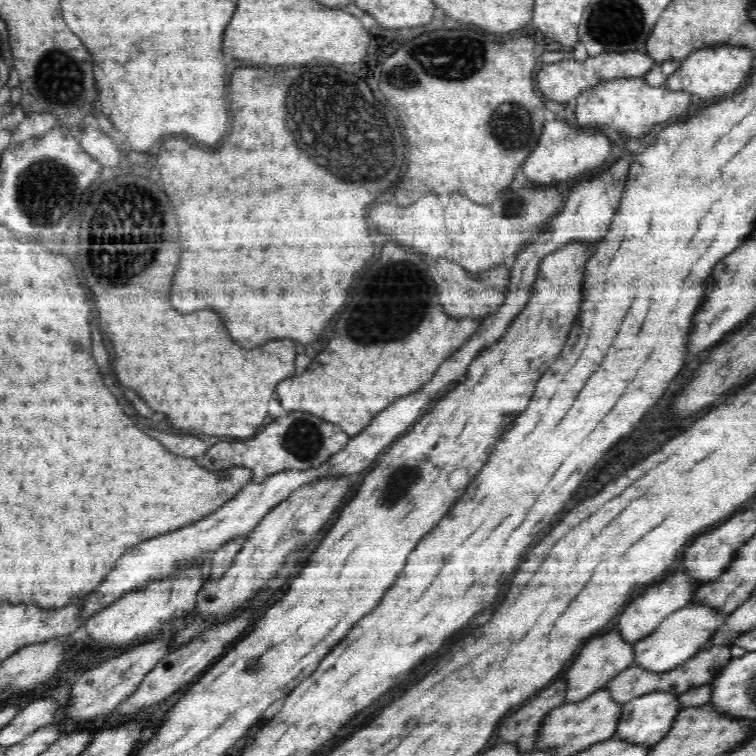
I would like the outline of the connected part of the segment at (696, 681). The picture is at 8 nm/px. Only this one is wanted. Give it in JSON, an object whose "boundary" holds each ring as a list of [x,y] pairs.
{"boundary":[[[731,645],[708,646],[704,651],[700,651],[696,656],[679,664],[676,668],[664,672],[644,671],[642,667],[634,664],[619,672],[618,676],[607,682],[604,688],[611,694],[611,699],[618,704],[652,692],[669,692],[671,695],[679,696],[694,687],[710,684],[715,674],[727,664],[727,661],[733,659],[730,647]]]}

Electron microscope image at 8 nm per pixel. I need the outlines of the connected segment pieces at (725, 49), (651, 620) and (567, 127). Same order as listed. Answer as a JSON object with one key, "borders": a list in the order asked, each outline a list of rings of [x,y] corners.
{"borders":[[[[720,42],[719,45],[704,46],[691,52],[667,77],[665,86],[669,89],[689,92],[691,95],[696,94],[702,103],[705,103],[720,99],[724,94],[736,92],[750,76],[750,70],[752,70],[752,50],[748,50],[745,46]]],[[[676,572],[670,578],[664,578],[662,584],[646,590],[640,598],[636,598],[630,606],[626,606],[626,610],[622,612],[620,618],[620,626],[624,628],[622,638],[628,644],[637,643],[640,639],[648,636],[655,628],[668,616],[681,608],[688,606],[693,594],[702,584],[696,583],[691,579],[690,575],[683,575],[682,572]]],[[[554,120],[554,122],[544,124],[540,142],[528,154],[526,162],[522,164],[522,170],[532,183],[564,186],[578,175],[596,170],[603,162],[606,162],[608,154],[610,154],[610,140],[602,132],[598,132],[596,127],[584,130],[584,128],[574,128],[572,124],[564,120]]]]}

